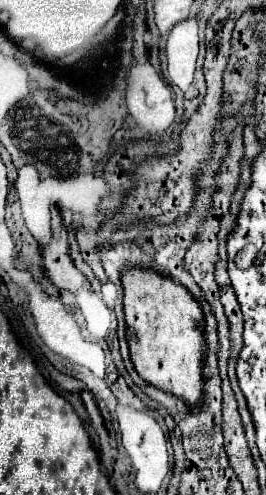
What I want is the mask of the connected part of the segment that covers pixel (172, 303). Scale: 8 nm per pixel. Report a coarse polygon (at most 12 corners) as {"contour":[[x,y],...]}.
{"contour":[[123,268],[131,362],[203,398],[203,312],[151,268]]}

